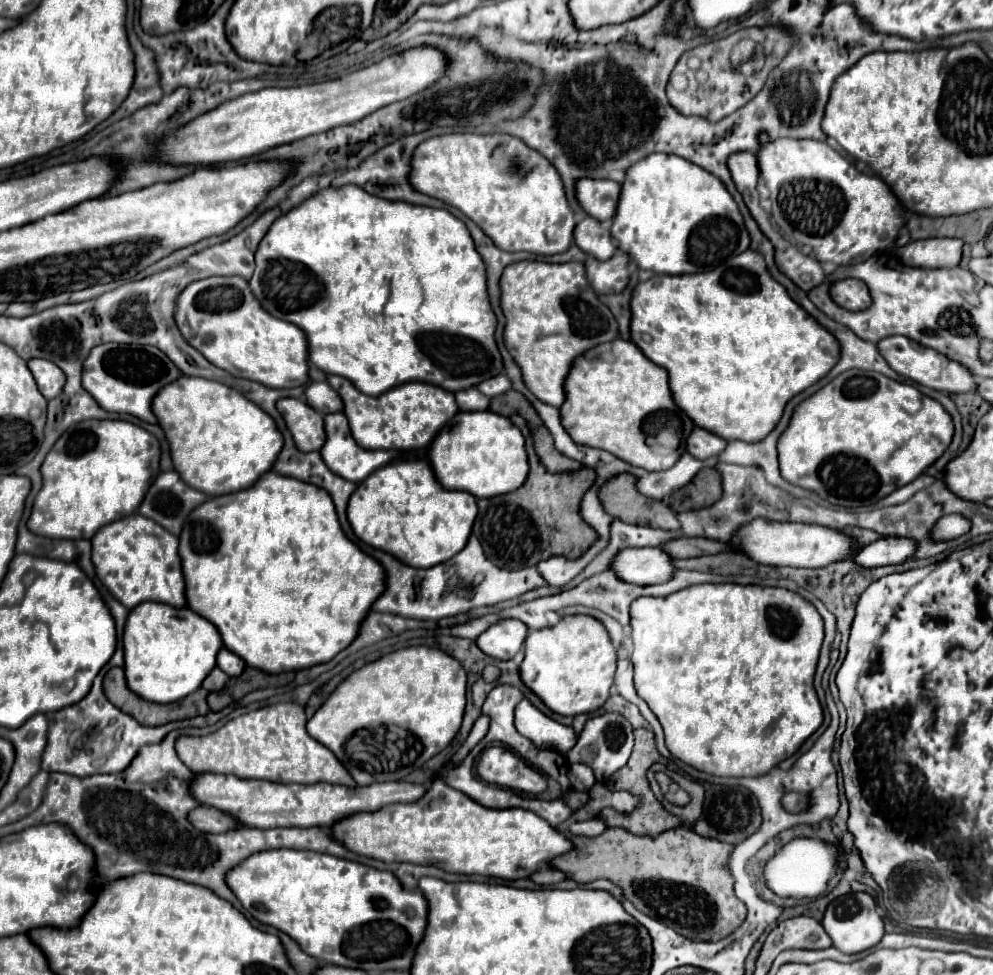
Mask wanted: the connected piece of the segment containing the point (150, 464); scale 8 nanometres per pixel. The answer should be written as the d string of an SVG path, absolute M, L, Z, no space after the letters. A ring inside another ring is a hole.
M86 420L70 426L60 440L54 444L50 454L42 464L44 484L34 500L32 516L28 520L28 528L46 538L68 538L90 540L102 526L130 516L142 504L150 482L160 474L160 444L158 440L144 428L126 422L126 420Z

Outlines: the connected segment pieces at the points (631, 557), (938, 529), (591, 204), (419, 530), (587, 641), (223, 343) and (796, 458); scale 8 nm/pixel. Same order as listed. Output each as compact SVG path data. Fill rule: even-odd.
M626 548L622 550L612 570L632 584L664 584L674 576L676 566L662 548Z
M950 514L950 516L940 518L940 522L932 530L932 538L954 540L968 532L970 532L970 520L962 518L962 514Z
M578 180L576 196L580 206L600 222L612 220L620 200L620 184L614 180Z
M428 460L392 462L358 484L348 502L348 520L354 534L414 568L430 568L458 554L472 532L478 514L476 498L440 486Z
M564 616L556 626L542 628L526 638L526 656L520 664L522 682L542 698L542 702L556 714L578 716L584 712L598 710L610 696L610 686L616 672L616 650L602 622L590 616Z
M206 278L192 282L176 304L176 324L182 336L212 364L236 378L260 382L268 388L298 388L310 382L306 362L306 334L262 310L248 282L232 278Z
M848 370L836 376L830 384L820 388L796 408L788 430L780 436L782 440L778 440L780 474L792 484L816 492L820 498L828 500L834 506L870 506L854 504L854 500L874 504L894 490L914 482L948 450L952 436L952 416L938 400L924 396L910 384L890 380L884 374Z

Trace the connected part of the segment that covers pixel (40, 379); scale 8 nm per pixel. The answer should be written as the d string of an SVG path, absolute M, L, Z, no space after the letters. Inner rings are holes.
M32 358L32 360L28 360L28 368L34 374L34 380L46 400L52 400L62 392L64 384L66 384L64 382L66 376L54 362L42 360L42 358Z

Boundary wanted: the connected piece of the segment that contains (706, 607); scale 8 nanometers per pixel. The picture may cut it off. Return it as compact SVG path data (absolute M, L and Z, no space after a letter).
M698 584L690 586L682 592L670 594L666 598L638 598L632 602L632 638L634 638L634 652L632 652L632 664L634 664L634 686L640 698L646 700L650 710L656 714L664 728L666 746L684 764L712 774L712 776L726 776L726 778L744 778L744 776L762 776L768 774L774 766L778 766L782 760L790 758L802 742L814 734L822 724L822 706L816 698L812 678L818 664L818 654L824 638L824 624L816 608L802 598L800 594L776 588L776 586L742 586L742 584Z

